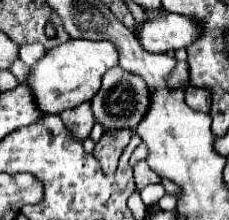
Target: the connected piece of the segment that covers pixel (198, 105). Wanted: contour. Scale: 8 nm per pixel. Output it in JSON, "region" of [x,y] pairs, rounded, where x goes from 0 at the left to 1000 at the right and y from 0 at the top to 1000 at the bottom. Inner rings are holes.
{"region":[[[825,386],[808,405],[808,468],[852,505],[904,505],[921,450],[904,441],[904,405],[852,405],[843,386]]]}

